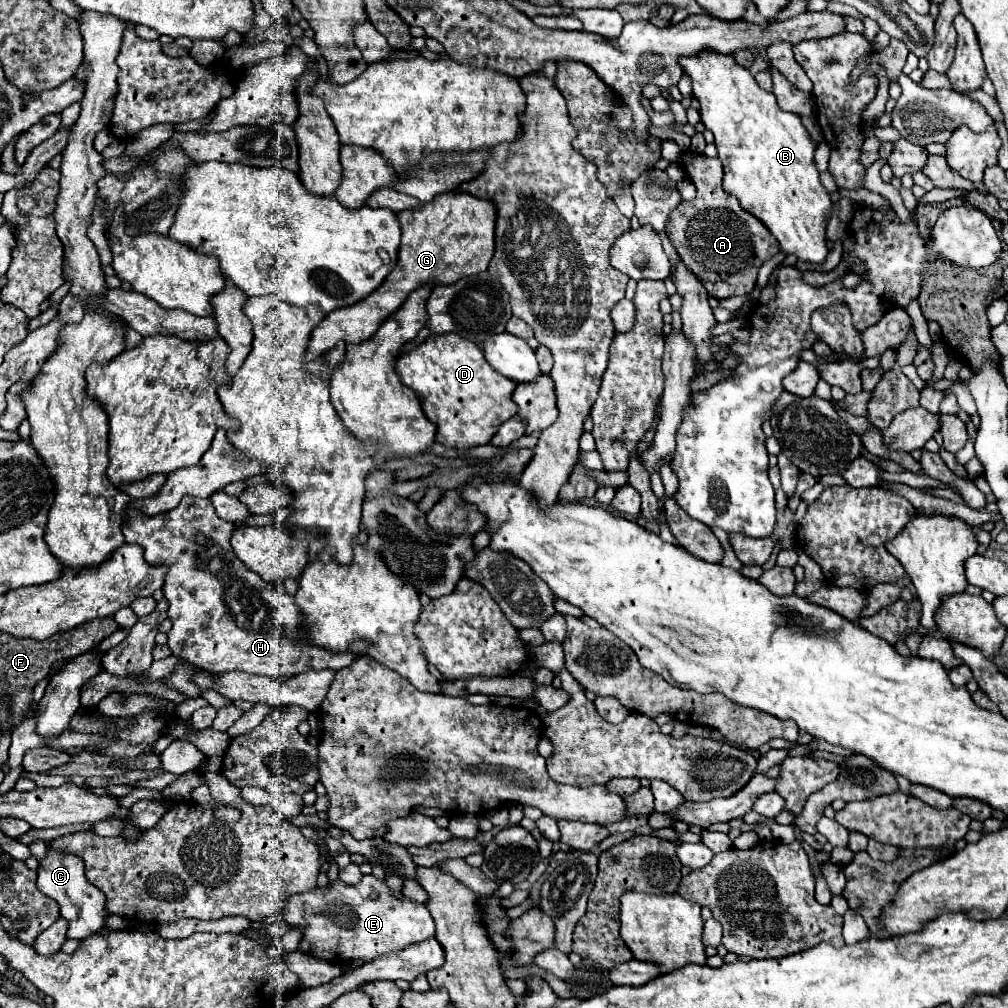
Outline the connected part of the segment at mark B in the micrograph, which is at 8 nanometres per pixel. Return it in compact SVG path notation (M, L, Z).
M700 52L700 56L684 58L682 66L692 78L692 94L700 100L700 118L708 130L714 134L718 148L718 158L724 164L724 190L736 196L744 210L760 218L770 234L780 242L784 254L794 254L800 262L824 264L828 256L826 220L832 200L828 190L820 182L820 172L814 162L816 142L810 138L800 116L780 110L776 96L762 90L754 76L734 62L732 56L716 52Z

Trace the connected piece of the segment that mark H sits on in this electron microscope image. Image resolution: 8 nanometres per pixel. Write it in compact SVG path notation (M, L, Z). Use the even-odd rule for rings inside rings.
M184 496L180 500L180 504L168 512L160 512L156 516L146 516L144 512L140 512L138 508L132 508L128 510L128 516L124 518L124 524L122 524L122 532L126 536L126 542L134 542L138 546L144 548L144 558L148 564L152 566L166 566L168 572L166 572L166 582L164 582L164 596L166 600L170 602L170 608L168 608L168 618L172 622L172 630L168 632L168 648L172 650L172 656L184 660L184 662L190 662L190 664L196 664L204 670L212 670L212 672L218 672L218 670L242 670L242 672L250 672L250 674L264 674L264 676L272 676L272 678L278 678L278 680L286 680L288 676L296 676L296 674L302 674L302 672L308 672L308 670L324 670L324 668L332 668L332 670L340 670L348 664L352 664L354 658L359 656L352 656L352 654L334 654L334 652L328 652L324 648L316 648L312 646L306 636L300 632L300 622L302 622L302 616L300 612L296 610L294 606L294 598L290 594L286 594L282 590L280 584L274 584L274 582L266 582L262 580L256 572L248 570L238 558L236 554L232 552L232 546L228 544L228 536L232 534L232 528L234 524L228 522L228 520L222 520L216 516L212 504L208 504L208 500L204 498L196 498L196 496ZM234 576L234 600L226 600L226 590L228 590L228 584L226 584L226 578Z

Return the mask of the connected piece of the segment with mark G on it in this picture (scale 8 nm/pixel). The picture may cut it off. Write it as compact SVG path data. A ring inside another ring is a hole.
M446 192L422 208L400 212L398 222L402 228L402 242L394 270L364 300L336 308L324 316L308 340L304 364L320 358L324 352L336 346L336 342L360 344L368 340L380 328L380 324L404 304L410 292L426 286L428 282L454 284L460 278L486 272L492 260L496 212L488 200L468 196L466 192Z

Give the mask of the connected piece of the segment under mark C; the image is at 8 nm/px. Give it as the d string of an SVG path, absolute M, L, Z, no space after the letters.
M48 848L46 858L40 862L38 868L38 888L58 902L60 916L68 920L68 938L84 940L104 926L106 896L88 882L84 874L84 862L80 862L78 856L60 856L60 852L52 852Z

